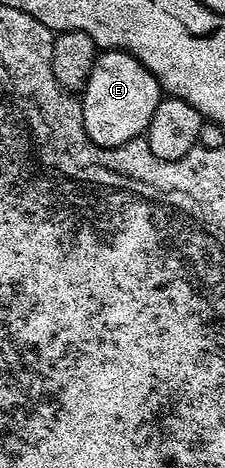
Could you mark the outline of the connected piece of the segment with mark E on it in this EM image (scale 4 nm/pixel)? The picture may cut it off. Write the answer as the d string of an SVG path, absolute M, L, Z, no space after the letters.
M106 49L95 58L80 98L84 129L88 133L88 137L101 147L119 147L145 136L146 126L152 121L152 113L156 113L156 105L164 98L164 92L159 87L156 77L152 77L150 70L136 56L131 55L129 51Z

